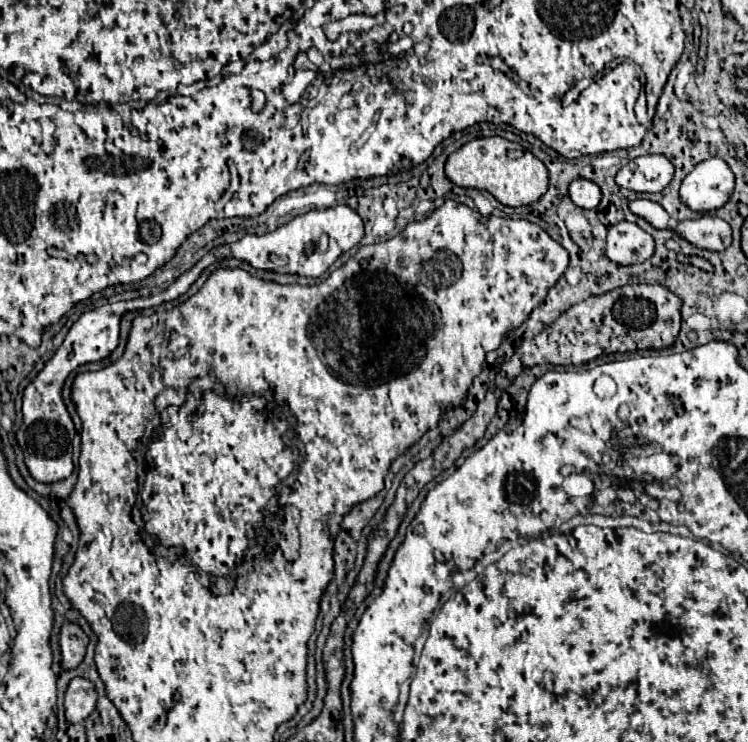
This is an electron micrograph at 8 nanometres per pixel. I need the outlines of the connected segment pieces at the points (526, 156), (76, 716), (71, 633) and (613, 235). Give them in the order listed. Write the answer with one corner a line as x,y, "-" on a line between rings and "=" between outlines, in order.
479,138
467,142
463,148
453,152
445,164
447,178
463,188
487,190
505,206
529,206
537,202
549,188
549,170
523,146
509,142
505,138
=
73,678
67,692
65,692
65,718
67,722
75,724
75,722
83,722
97,704
97,692
95,692
95,684
91,684
91,680
87,678
=
65,622
61,628
61,654
63,654
61,666
65,670
77,668
83,662
87,644
89,644
89,638
81,630
81,626
75,622
=
619,222
607,234
605,254
615,264
639,264
653,254
653,238
637,224

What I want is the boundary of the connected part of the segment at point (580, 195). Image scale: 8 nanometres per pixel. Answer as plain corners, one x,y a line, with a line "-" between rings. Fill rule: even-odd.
575,180
569,186
569,198
585,210
593,210
601,202
601,190
591,180

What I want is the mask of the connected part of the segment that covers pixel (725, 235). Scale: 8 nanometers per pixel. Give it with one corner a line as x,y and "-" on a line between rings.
701,216
696,220
678,222
674,231
680,237
703,250
725,250
731,244
731,228
717,216

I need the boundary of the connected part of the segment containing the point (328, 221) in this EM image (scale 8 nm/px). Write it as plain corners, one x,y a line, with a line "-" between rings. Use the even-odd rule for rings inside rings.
335,206
327,210
311,210
293,218
289,224
279,226
275,232
263,236
243,236
239,242
229,244
231,256
251,264
257,270
269,270
277,274
299,274
307,278
319,278
343,252
357,246
363,238
363,222
349,206
-
313,244
313,254
305,254
305,246

